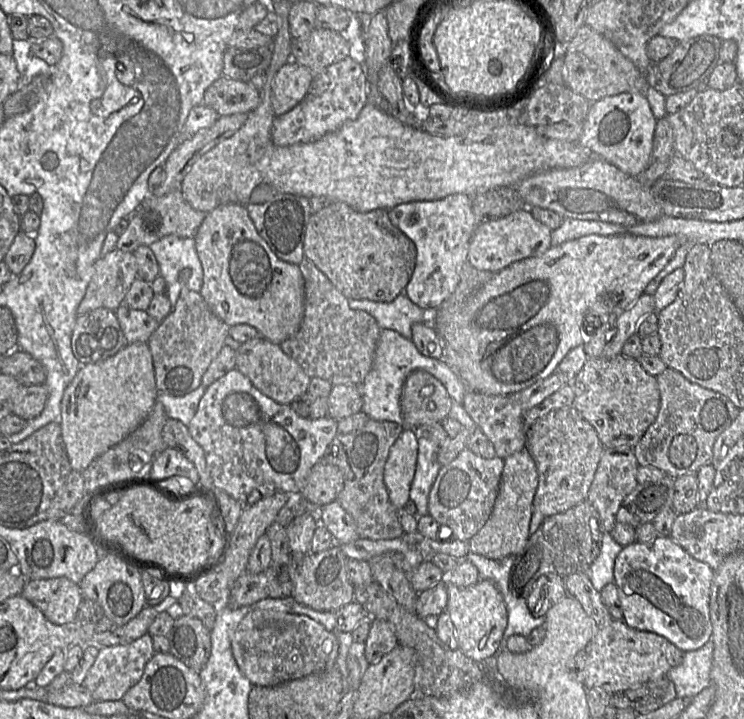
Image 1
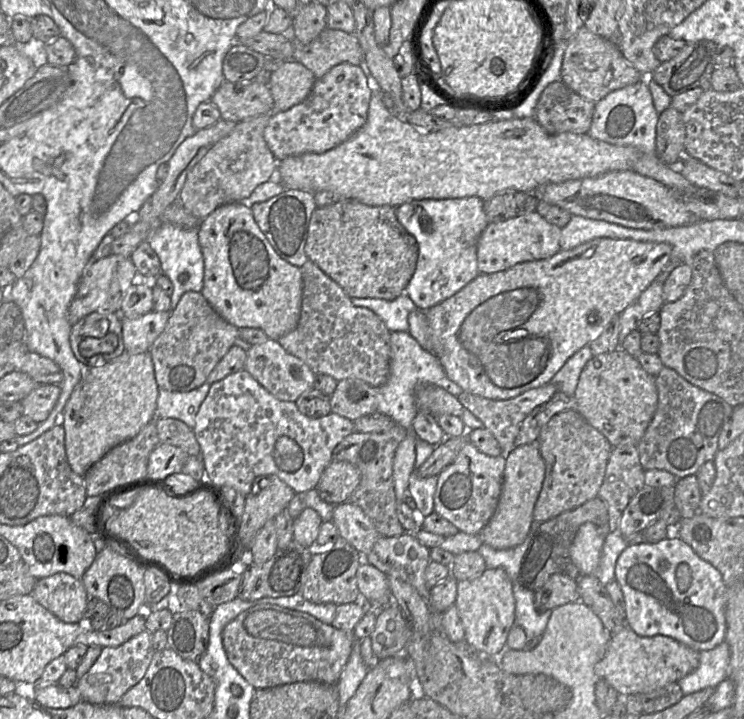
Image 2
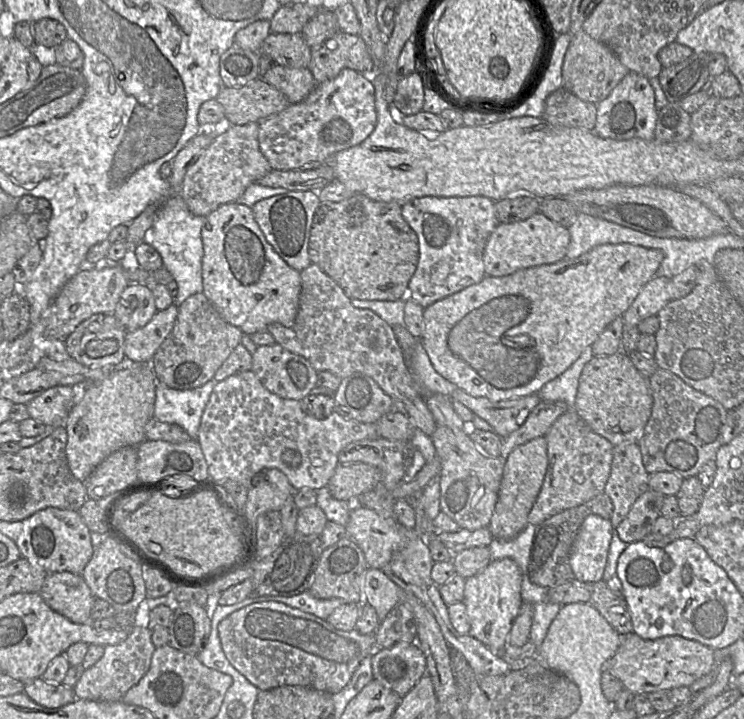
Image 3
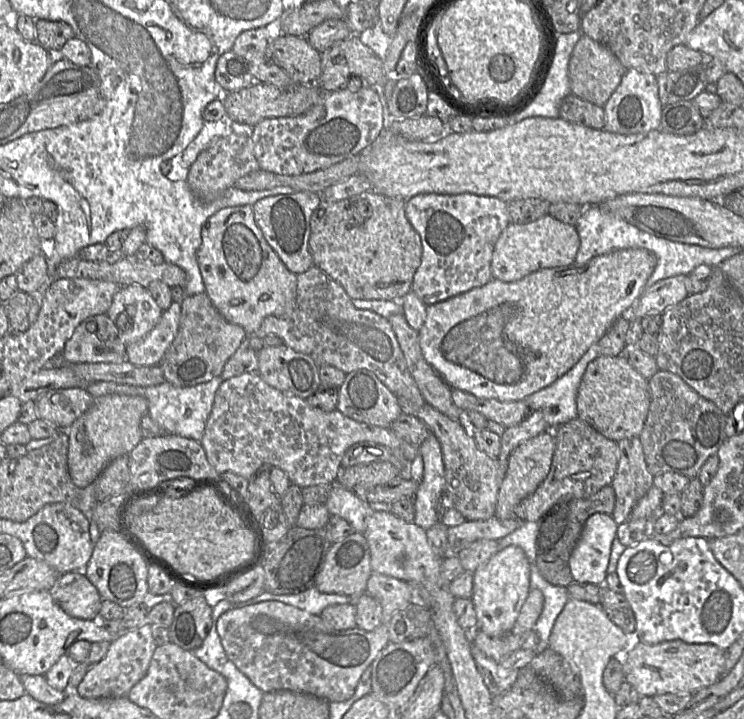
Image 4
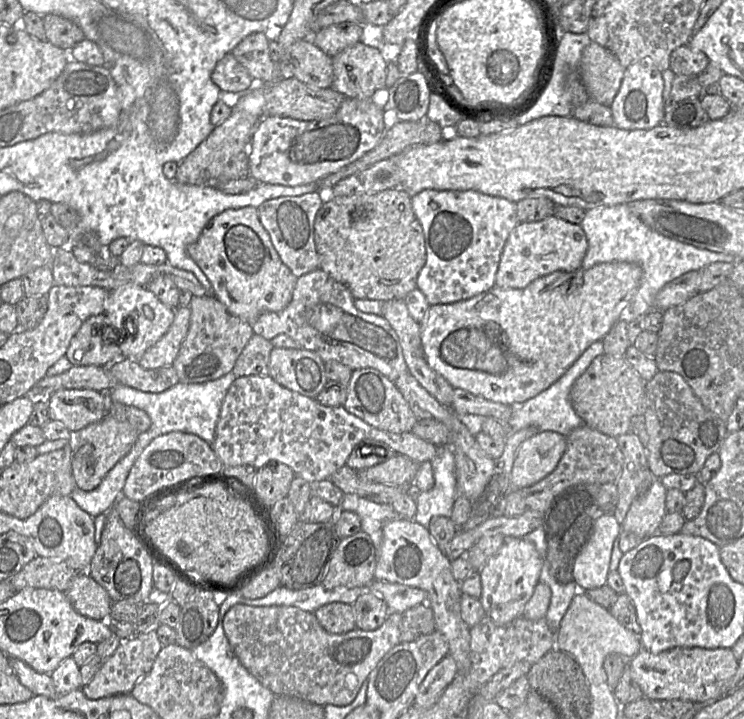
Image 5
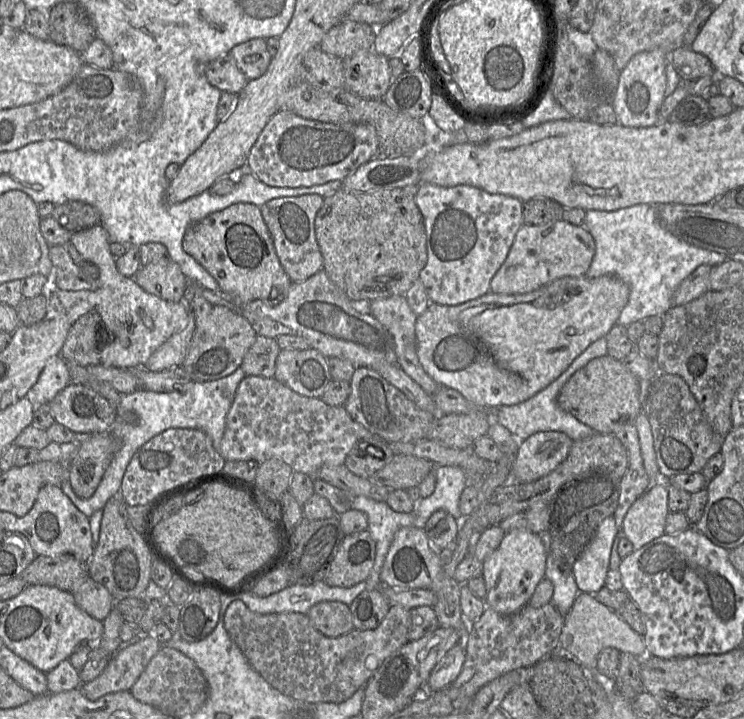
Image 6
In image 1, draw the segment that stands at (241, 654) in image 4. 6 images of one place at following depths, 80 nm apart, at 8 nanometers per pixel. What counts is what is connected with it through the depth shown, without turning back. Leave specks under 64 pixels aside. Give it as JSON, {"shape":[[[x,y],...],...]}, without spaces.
{"shape":[[[254,610],[248,613],[236,628],[231,640],[231,649],[240,671],[254,686],[272,687],[330,670],[336,666],[339,641],[334,631],[328,631],[309,616],[272,610]]]}

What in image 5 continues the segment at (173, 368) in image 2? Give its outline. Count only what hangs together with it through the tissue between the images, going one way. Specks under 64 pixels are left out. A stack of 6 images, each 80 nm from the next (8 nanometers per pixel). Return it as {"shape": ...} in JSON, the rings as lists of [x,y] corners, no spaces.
{"shape":[[[212,294],[192,296],[189,304],[190,323],[172,366],[180,383],[203,383],[229,373],[249,339],[253,336],[251,323],[232,315]]]}

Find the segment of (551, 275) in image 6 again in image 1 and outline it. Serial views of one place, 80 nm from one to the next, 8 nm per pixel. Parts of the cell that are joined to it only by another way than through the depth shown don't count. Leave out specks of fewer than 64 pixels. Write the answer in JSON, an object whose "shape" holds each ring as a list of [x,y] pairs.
{"shape":[[[520,209],[503,218],[479,223],[468,250],[468,262],[478,270],[499,272],[510,264],[544,254],[551,247],[552,230],[536,220],[530,209]]]}

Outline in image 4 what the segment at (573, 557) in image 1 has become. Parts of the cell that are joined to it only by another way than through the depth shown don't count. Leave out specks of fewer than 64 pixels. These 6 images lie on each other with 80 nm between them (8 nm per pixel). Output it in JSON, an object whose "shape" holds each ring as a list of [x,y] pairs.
{"shape":[[[611,485],[604,486],[595,494],[582,499],[565,499],[551,507],[536,523],[538,532],[536,539],[536,565],[542,577],[556,586],[567,587],[574,582],[569,560],[584,524],[589,516],[595,513],[613,514],[616,495]]]}

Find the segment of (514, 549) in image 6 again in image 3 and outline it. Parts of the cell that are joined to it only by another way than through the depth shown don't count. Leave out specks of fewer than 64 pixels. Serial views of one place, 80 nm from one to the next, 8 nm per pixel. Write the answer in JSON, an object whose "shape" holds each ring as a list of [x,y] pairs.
{"shape":[[[511,558],[492,560],[478,574],[466,578],[463,603],[470,620],[470,635],[498,656],[506,655],[508,635],[524,603],[521,597],[523,574]]]}

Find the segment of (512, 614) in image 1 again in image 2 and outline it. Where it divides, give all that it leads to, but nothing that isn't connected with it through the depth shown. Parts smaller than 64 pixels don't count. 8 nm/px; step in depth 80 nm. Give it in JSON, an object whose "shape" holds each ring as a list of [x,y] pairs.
{"shape":[[[513,582],[515,597],[515,625],[521,626],[528,639],[541,637],[545,632],[552,610],[543,613],[534,607],[535,591],[524,588],[520,582]]]}

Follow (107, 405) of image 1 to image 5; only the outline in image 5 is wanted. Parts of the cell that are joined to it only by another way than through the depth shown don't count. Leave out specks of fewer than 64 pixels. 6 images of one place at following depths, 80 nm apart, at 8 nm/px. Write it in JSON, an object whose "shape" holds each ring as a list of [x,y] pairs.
{"shape":[[[108,413],[102,420],[72,432],[68,443],[71,447],[71,468],[76,485],[83,491],[94,490],[115,464],[130,451],[138,434],[128,421],[120,421]]]}

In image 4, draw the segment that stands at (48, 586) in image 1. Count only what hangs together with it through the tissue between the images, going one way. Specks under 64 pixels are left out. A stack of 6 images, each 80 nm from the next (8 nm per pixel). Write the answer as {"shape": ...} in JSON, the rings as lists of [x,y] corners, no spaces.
{"shape":[[[83,571],[61,574],[49,593],[71,617],[94,620],[98,616],[102,598]]]}

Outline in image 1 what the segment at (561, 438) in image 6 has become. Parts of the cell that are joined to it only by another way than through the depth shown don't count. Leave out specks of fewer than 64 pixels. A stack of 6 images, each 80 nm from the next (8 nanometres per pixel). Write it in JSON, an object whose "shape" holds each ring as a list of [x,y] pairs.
{"shape":[[[527,448],[504,459],[499,493],[492,513],[481,530],[468,540],[470,553],[490,559],[502,559],[520,553],[530,536],[533,500],[539,477],[536,463]]]}

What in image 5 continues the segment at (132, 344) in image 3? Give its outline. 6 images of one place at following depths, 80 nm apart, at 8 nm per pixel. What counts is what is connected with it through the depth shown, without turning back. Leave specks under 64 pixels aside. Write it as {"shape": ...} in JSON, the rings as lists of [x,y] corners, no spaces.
{"shape":[[[178,306],[175,308],[174,320],[168,331],[138,360],[144,369],[156,369],[171,366],[178,355],[190,323],[190,308]]]}

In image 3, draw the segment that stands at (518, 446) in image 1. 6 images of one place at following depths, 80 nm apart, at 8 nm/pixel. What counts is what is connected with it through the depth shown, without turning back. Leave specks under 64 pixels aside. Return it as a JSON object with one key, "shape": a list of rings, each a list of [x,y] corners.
{"shape":[[[460,388],[453,392],[451,398],[459,401],[477,416],[486,420],[493,427],[493,431],[502,438],[517,430],[541,402],[538,394],[493,401],[486,397],[472,396]]]}

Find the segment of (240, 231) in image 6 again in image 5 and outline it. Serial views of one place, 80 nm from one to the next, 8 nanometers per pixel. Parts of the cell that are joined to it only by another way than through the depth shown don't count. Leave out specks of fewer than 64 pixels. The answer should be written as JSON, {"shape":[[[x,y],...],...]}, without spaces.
{"shape":[[[255,207],[227,209],[214,216],[203,228],[199,239],[187,246],[186,252],[211,282],[212,295],[229,313],[249,323],[264,312],[283,310],[292,298],[297,277],[281,261]]]}

